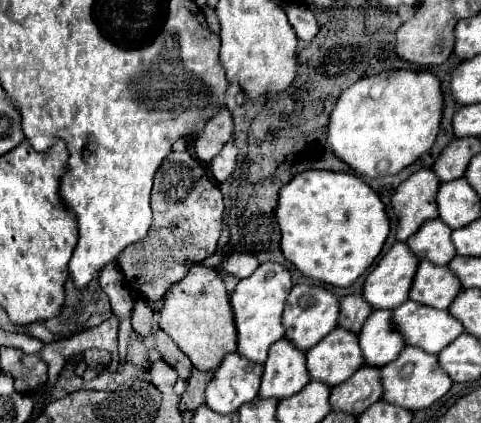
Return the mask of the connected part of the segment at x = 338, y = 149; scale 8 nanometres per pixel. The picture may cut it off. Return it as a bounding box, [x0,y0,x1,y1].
[327,69,443,177]

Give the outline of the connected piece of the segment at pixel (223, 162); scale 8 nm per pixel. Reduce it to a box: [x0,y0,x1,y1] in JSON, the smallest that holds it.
[211,141,237,183]

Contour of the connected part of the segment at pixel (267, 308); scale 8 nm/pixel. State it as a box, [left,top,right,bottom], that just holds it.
[231,263,291,363]

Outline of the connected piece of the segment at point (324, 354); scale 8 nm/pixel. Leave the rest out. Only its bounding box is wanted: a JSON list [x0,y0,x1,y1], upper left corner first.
[307,327,361,387]

